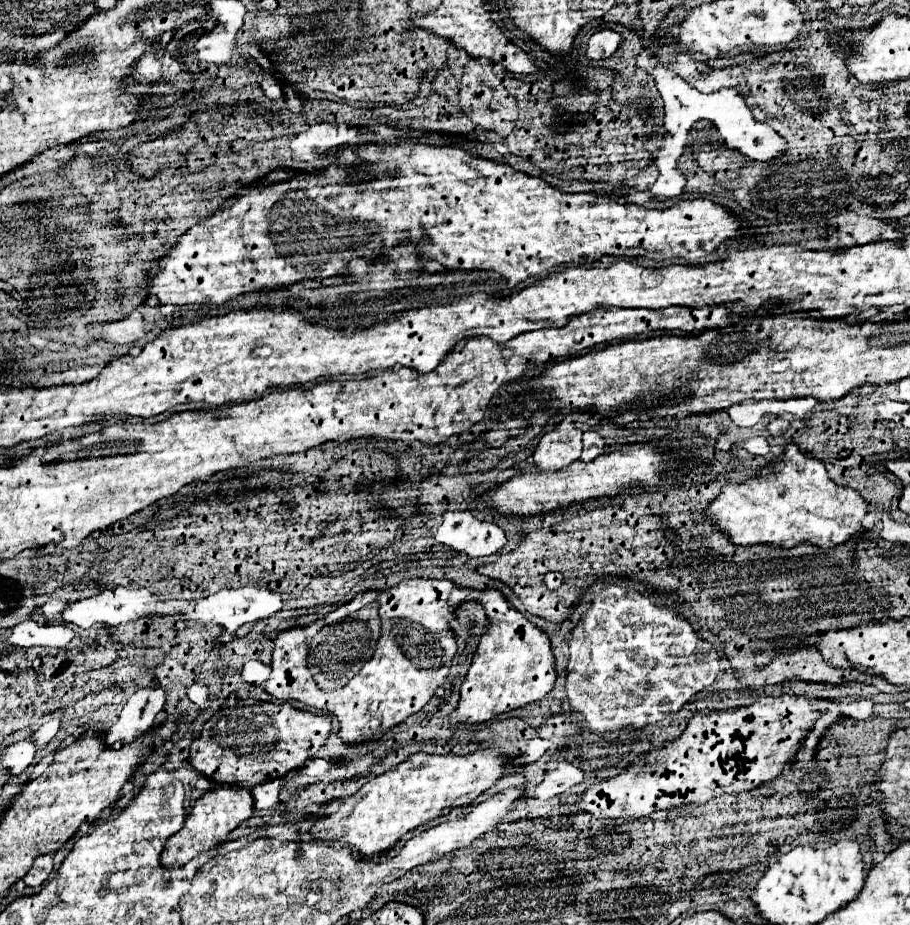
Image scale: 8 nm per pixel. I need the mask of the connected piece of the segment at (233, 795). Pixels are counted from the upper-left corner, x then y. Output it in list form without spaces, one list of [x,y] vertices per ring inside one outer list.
[[[227,786],[227,788],[219,788],[219,790],[211,790],[203,794],[195,802],[183,828],[177,834],[173,834],[169,842],[165,844],[165,852],[161,854],[161,864],[163,866],[183,866],[195,856],[199,856],[201,852],[217,848],[219,844],[227,842],[229,832],[235,830],[241,822],[245,822],[251,814],[253,814],[253,798],[249,790],[241,786]]]

